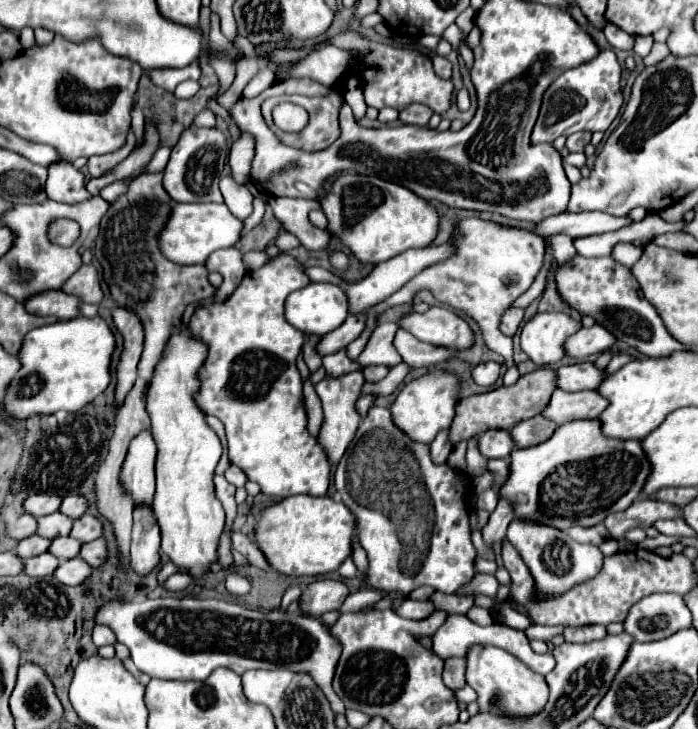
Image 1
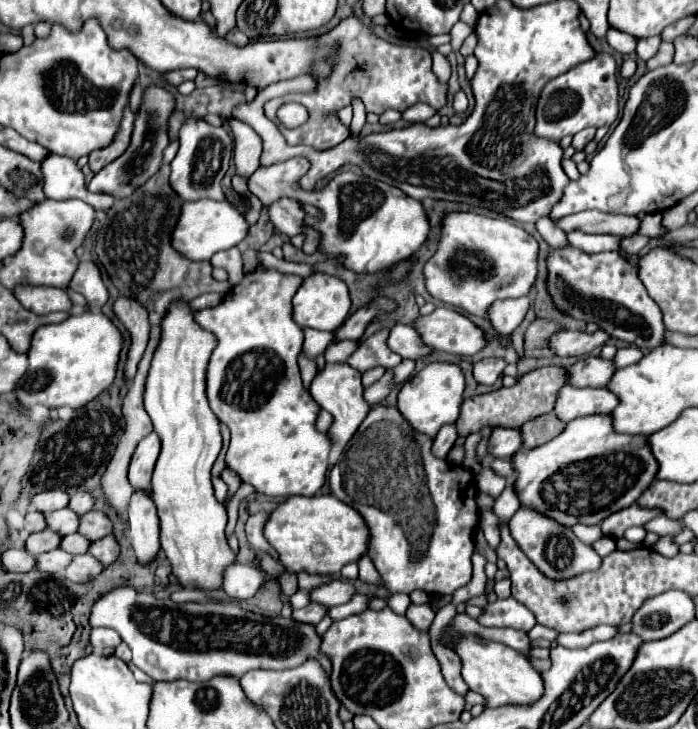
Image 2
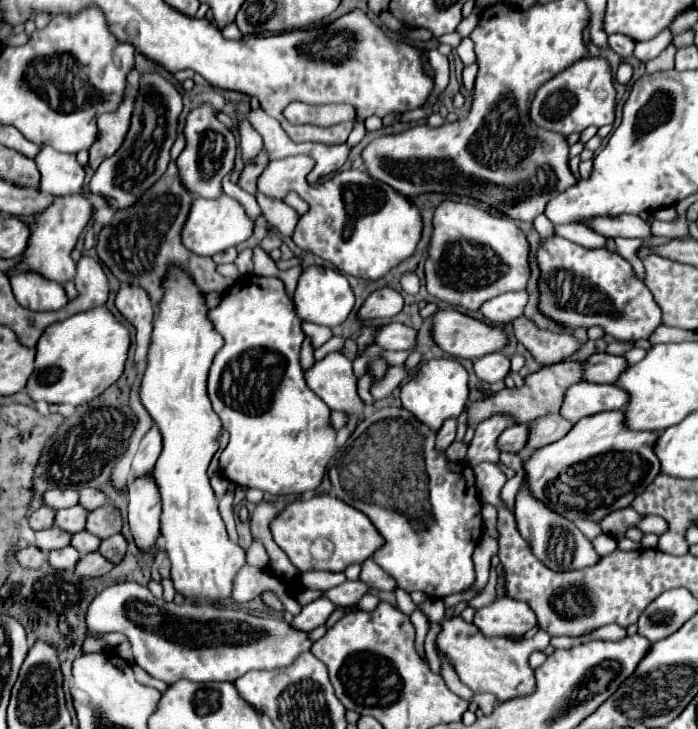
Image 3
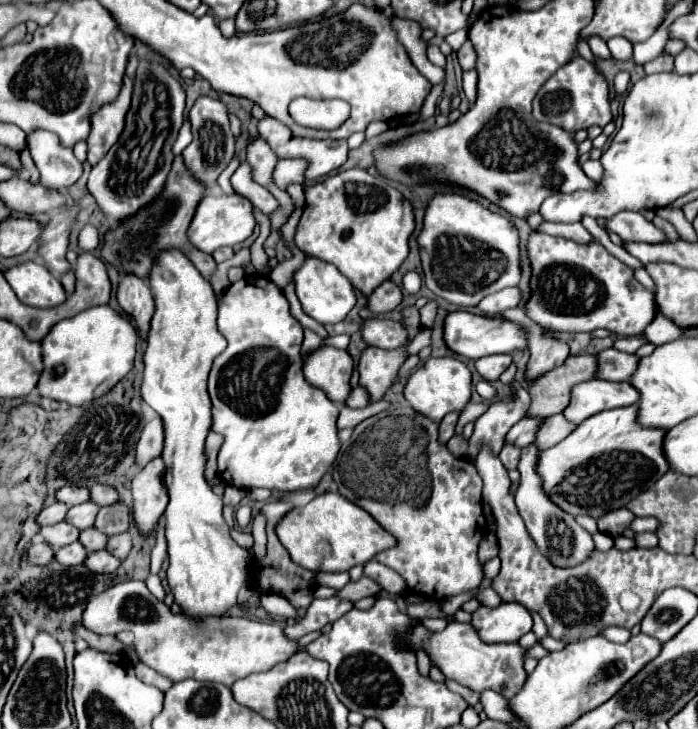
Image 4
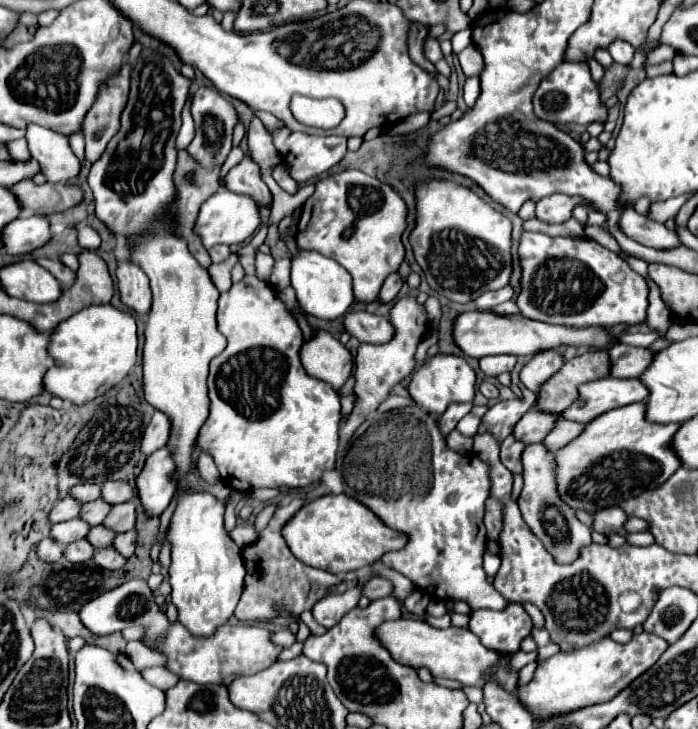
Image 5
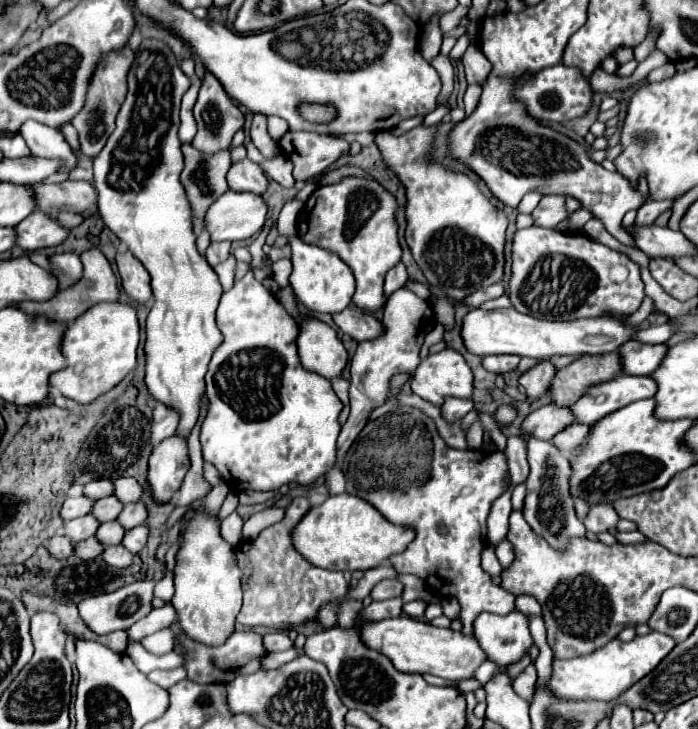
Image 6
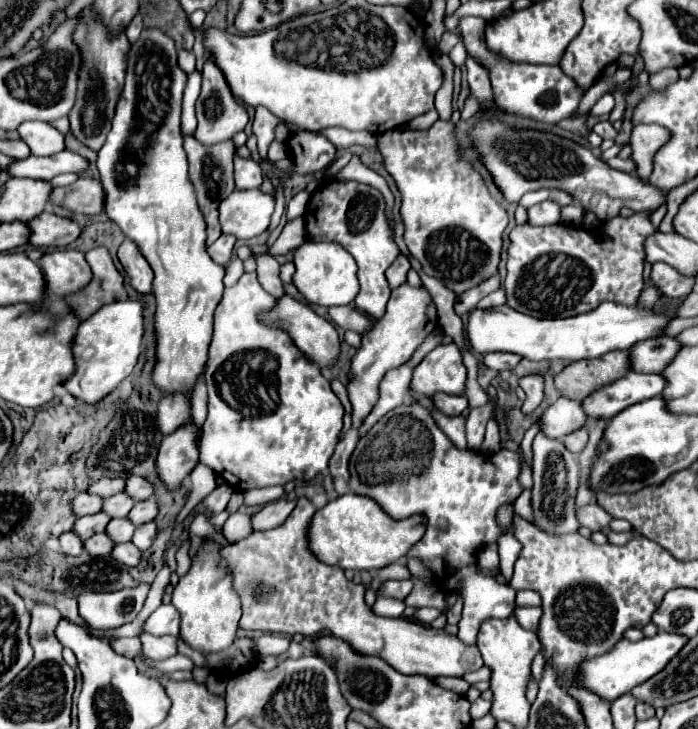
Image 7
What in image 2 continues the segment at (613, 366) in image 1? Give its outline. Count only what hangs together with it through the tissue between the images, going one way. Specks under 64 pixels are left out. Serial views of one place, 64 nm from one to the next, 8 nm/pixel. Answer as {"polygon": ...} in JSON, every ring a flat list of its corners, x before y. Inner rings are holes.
{"polygon":[[634,346,622,348,622,350,618,350,616,356,614,356,614,366,616,366,616,368,624,368,624,366,630,366,630,364,636,364,642,356,644,356,644,352,638,350,638,348,634,348]]}

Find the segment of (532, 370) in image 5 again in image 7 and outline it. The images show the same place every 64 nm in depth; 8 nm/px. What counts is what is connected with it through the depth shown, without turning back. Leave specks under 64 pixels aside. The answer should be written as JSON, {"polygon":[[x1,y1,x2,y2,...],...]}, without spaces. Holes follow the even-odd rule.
{"polygon":[[530,374,520,378,520,386,526,392,526,400,522,404,524,414,532,412,534,408,538,408,538,404,544,398,544,376,542,374]]}

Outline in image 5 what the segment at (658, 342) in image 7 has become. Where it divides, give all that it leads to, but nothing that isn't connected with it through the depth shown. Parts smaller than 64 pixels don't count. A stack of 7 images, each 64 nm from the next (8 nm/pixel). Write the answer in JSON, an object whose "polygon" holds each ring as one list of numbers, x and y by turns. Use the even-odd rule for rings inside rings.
{"polygon":[[616,344,608,348,610,358,610,376,612,378,638,378,640,372,646,370,646,366,652,360,652,352,648,348,634,348]]}

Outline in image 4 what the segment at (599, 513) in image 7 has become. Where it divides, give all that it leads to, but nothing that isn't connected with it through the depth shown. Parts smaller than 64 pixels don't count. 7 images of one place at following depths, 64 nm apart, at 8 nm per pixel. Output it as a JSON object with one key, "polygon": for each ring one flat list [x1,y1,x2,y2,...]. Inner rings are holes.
{"polygon":[[620,508,620,510,616,510,616,512,608,512,608,514,600,516,598,528,600,528,600,532,604,532,604,534,616,538,616,536,620,536,620,534,632,524,634,518,636,518,636,516,634,516,628,508]]}

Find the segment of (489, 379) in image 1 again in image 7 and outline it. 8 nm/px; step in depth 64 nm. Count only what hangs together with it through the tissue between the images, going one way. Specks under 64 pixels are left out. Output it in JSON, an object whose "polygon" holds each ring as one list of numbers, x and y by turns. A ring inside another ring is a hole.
{"polygon":[[494,352,494,354,486,354,486,356,484,356,486,368,496,370,496,372,516,368,516,364,518,364,520,360,522,360,522,358,520,358,518,354,508,354,508,352]]}

